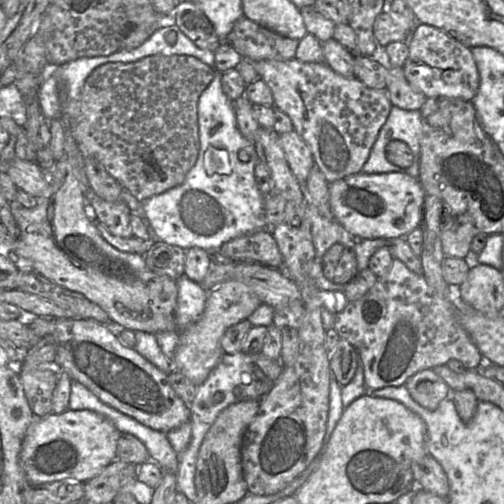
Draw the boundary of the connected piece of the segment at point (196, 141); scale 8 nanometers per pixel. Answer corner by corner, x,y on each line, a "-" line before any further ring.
152,55
130,63
106,63
97,67
87,78
81,92
80,116
75,121
74,138
79,144
83,156
91,156
99,161
106,171
139,201
159,195
167,190
182,184
187,173
197,161
200,150
200,139
198,131
197,103
201,93
208,87
215,77
215,70
189,55

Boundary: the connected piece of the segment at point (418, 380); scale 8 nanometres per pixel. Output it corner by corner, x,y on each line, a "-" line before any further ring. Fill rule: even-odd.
425,369
408,378
404,384
411,397
422,407
434,410
452,391
433,369

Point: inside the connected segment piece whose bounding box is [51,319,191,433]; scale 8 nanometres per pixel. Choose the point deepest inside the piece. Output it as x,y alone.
87,351

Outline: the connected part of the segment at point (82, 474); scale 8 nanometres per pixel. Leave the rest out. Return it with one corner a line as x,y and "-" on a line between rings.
90,410
51,413
35,419
29,427
20,453
20,464
29,484
62,480
85,483
117,459
120,435
111,421

